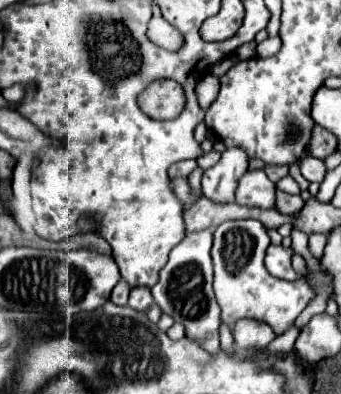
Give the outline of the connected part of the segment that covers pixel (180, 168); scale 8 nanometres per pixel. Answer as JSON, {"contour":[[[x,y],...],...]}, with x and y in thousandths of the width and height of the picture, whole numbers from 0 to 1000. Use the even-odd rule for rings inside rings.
{"contour":[[[569,404],[528,409],[528,414],[516,414],[516,419],[504,419],[504,424],[493,429],[493,444],[499,444],[504,454],[510,454],[510,449],[551,449],[575,424],[581,424],[581,414],[575,414]]]}

